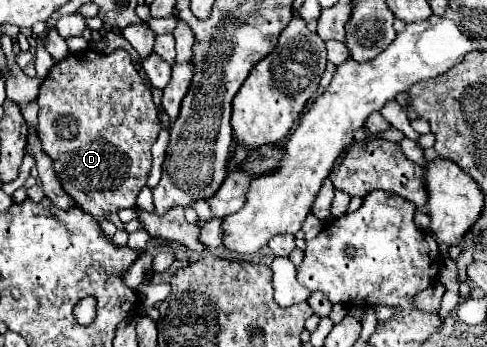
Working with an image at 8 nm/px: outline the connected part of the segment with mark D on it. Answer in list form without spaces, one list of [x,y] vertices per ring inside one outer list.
[[[116,48],[110,54],[82,50],[66,56],[52,66],[40,84],[36,102],[40,106],[38,138],[42,142],[42,150],[52,158],[54,172],[64,192],[76,200],[80,210],[100,222],[106,214],[116,214],[122,208],[134,208],[136,196],[146,186],[152,168],[150,146],[158,138],[160,122],[152,102],[152,92],[142,84],[142,78],[132,66],[130,54],[124,48]]]

